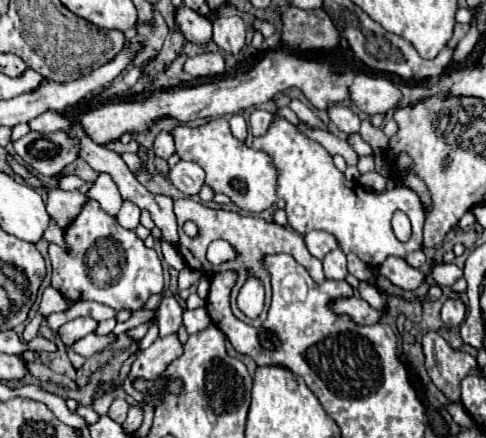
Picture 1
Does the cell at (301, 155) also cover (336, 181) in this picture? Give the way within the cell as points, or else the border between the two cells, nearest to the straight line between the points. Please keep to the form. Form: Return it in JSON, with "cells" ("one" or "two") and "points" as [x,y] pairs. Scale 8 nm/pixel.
{"cells":"one","points":[[319,168]]}

